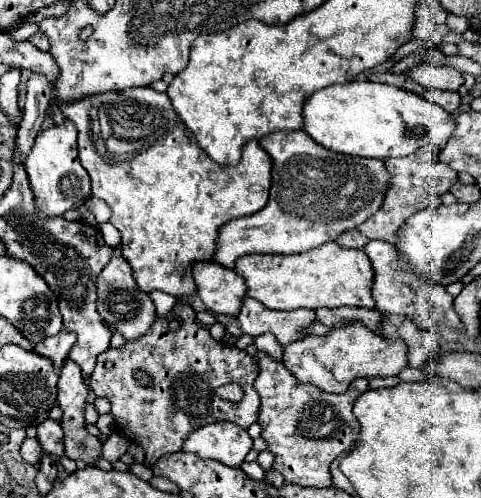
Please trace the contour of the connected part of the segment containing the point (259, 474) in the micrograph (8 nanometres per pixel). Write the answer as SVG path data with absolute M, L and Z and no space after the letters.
M244 462L241 469L252 479L262 480L265 478L266 471L256 462Z

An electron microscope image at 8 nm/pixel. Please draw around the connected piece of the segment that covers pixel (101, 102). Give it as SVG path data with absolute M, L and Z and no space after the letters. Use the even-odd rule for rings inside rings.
M131 87L121 93L99 93L73 103L59 103L59 107L65 117L71 119L79 129L79 159L91 177L91 195L103 199L111 207L109 221L121 233L123 257L131 265L133 277L141 291L149 293L157 289L177 299L193 293L195 289L189 279L185 279L183 285L183 269L187 277L195 261L211 261L219 227L231 219L257 213L265 207L269 199L273 163L265 149L259 145L259 141L253 139L245 143L241 159L233 167L213 163L213 159L209 159L209 155L197 145L197 139L187 131L185 123L173 111L167 93L157 93L151 87ZM99 115L107 115L111 125L117 123L119 127L123 127L123 139L141 141L143 151L139 151L137 157L129 159L127 163L111 163L111 151L95 151L95 143L91 143L91 123L95 123Z

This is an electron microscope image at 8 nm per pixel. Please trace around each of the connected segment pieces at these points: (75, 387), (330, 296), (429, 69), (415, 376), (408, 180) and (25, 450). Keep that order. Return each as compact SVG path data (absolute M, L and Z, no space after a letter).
M71 359L67 363L63 363L63 367L59 369L59 383L57 383L57 403L63 409L63 419L61 419L61 427L63 427L63 443L65 443L65 455L73 461L83 461L85 465L93 465L99 457L101 457L101 441L93 435L89 435L85 431L85 419L83 419L83 407L85 407L85 399L87 399L87 385L83 381L81 369L77 363L71 363Z
M335 241L323 243L313 251L299 255L243 255L235 263L235 271L245 279L247 295L255 297L269 309L319 309L319 307L365 307L375 309L371 295L373 267L361 249L345 249Z
M423 63L421 67L413 67L411 71L411 79L419 81L425 87L431 89L447 89L447 91L457 91L463 85L463 75L461 71L455 71L451 67L433 67Z
M409 366L405 367L399 374L401 381L413 382L413 381L424 381L429 379L421 370L414 369Z
M421 147L419 151L401 157L401 159L385 159L385 169L389 173L389 185L387 195L379 207L379 211L367 219L367 223L361 223L357 227L359 233L363 233L367 239L387 239L391 243L397 243L397 231L399 227L415 213L439 205L439 197L447 193L457 183L457 171L443 165L437 159L439 149L437 147Z
M29 437L29 439L25 439L25 443L21 445L21 455L23 455L23 459L27 461L27 463L31 463L31 465L39 465L39 461L41 461L41 447L39 447L39 441L35 439L35 437Z

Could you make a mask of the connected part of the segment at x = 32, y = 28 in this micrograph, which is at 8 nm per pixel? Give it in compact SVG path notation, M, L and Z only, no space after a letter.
M21 23L21 25L17 25L15 29L11 29L9 33L11 33L11 37L15 39L15 41L27 41L33 33L37 33L39 31L39 27L35 25L35 23Z

